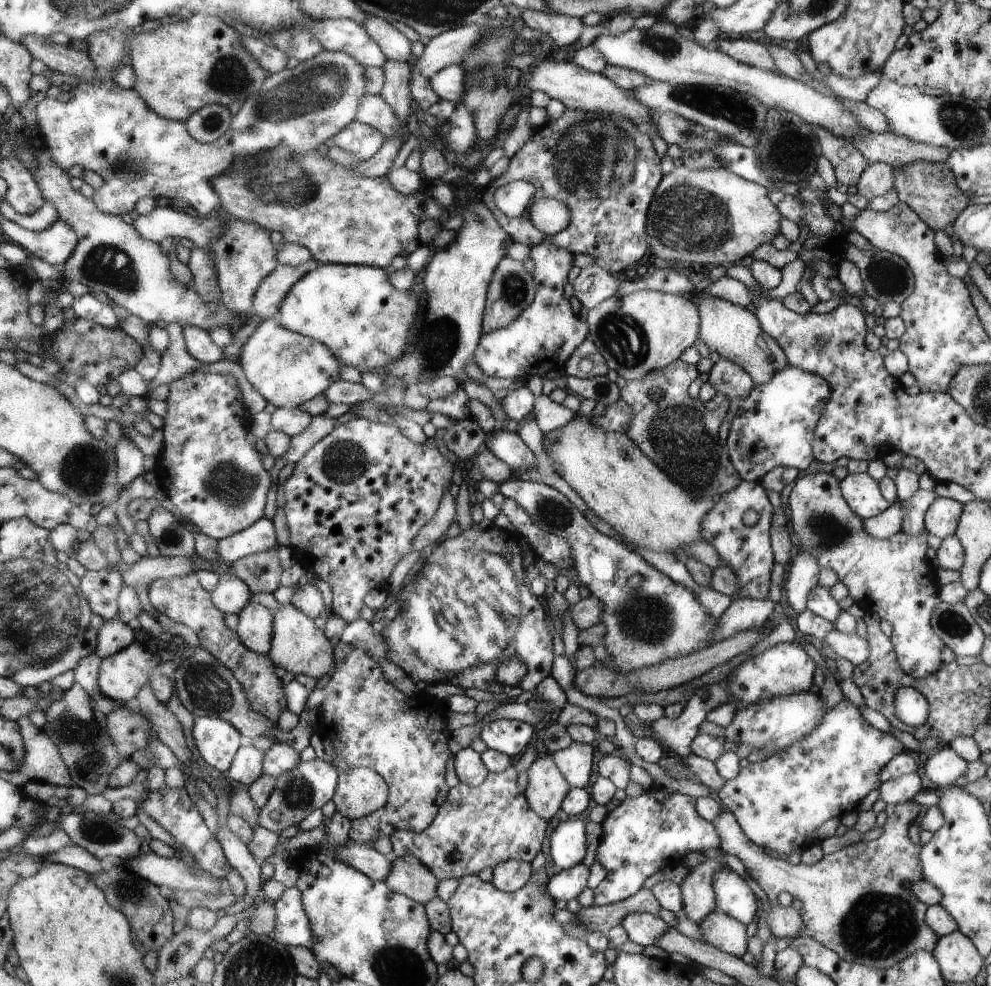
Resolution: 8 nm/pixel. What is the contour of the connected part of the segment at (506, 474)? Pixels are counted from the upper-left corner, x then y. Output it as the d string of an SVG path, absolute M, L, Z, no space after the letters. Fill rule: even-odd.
M484 448L472 458L472 468L469 472L469 478L472 480L489 480L502 484L513 477L515 475L512 474L512 470L490 450Z

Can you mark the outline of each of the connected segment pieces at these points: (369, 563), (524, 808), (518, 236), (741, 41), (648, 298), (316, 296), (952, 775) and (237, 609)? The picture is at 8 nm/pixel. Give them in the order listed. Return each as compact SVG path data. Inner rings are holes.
M357 418L350 420L344 424L337 425L329 434L326 434L321 440L302 456L302 459L294 466L294 471L282 484L282 503L284 505L284 514L286 516L286 525L290 534L290 548L294 557L300 562L308 574L319 579L320 582L328 584L330 588L330 597L328 603L334 614L342 616L347 624L357 621L362 616L362 610L366 608L364 599L366 595L374 589L389 590L390 578L393 577L394 569L398 566L398 560L410 552L410 544L414 540L414 536L418 534L418 530L422 530L422 526L426 526L438 512L440 508L440 500L444 494L444 480L448 480L452 476L452 468L448 464L448 460L438 452L438 446L434 450L426 448L424 444L416 444L412 440L408 440L398 428L394 426L386 426L370 422L370 420Z
M513 766L503 772L490 772L479 786L460 782L449 790L449 797L437 817L422 832L394 830L391 857L416 856L438 881L459 880L478 875L485 868L494 869L502 862L532 862L546 838L546 821L530 809L529 802L518 788L519 775Z
M566 108L560 118L546 121L543 127L536 129L532 138L510 158L508 170L500 178L492 179L492 184L482 189L483 203L486 207L492 206L494 218L498 223L506 226L514 243L522 243L532 247L540 242L554 242L571 254L585 254L594 259L594 262L606 272L623 274L646 254L649 249L648 229L649 210L652 208L653 199L656 197L657 187L661 185L662 172L660 172L660 158L652 148L652 140L648 134L642 134L636 122L630 118L614 116L614 114L594 114L582 110ZM522 180L532 184L535 192L527 212L522 217L506 218L496 206L492 204L492 194L496 188L510 184L511 181ZM544 198L556 198L570 208L570 224L568 228L560 230L557 234L547 236L540 232L530 222L530 208Z
M738 38L733 40L719 40L716 39L718 48L722 53L729 55L734 60L748 64L748 66L756 66L762 70L772 70L772 72L780 72L780 68L774 64L772 54L768 52L765 44L761 42L754 42L748 38Z
M638 290L631 294L616 294L604 300L594 309L590 309L586 322L590 326L587 340L594 342L605 359L606 367L617 372L619 377L625 380L640 380L678 361L680 354L696 343L700 337L701 312L688 297L656 290Z
M334 263L318 264L304 274L290 290L280 306L276 320L287 330L305 335L316 342L322 342L338 356L345 366L357 367L361 373L373 370L376 366L385 366L402 358L408 346L408 334L419 312L418 300L413 290L400 291L389 279L389 271L374 266L350 266Z
M947 746L936 755L928 757L924 775L936 785L936 788L940 788L954 784L959 776L965 774L968 764Z
M223 573L219 578L218 588L210 593L213 603L225 615L238 615L250 602L250 588L232 573Z

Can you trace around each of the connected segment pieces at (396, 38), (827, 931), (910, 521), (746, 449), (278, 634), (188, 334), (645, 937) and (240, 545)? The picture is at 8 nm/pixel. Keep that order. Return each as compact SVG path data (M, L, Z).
M376 16L366 18L366 22L360 22L370 32L370 38L374 38L385 51L389 60L396 62L409 62L412 54L412 45L404 34L396 30L388 21Z
M912 801L904 802L896 806L886 806L888 818L884 824L884 832L876 840L861 841L850 844L842 850L826 854L819 862L808 866L788 864L786 860L772 856L766 850L751 842L740 829L734 814L725 807L722 816L718 816L713 824L717 827L718 835L721 836L721 850L736 856L748 870L748 874L756 880L758 885L767 894L771 904L780 904L777 897L784 891L802 902L800 918L804 922L804 930L796 936L812 938L829 950L836 951L847 962L857 963L873 968L891 968L898 962L909 958L916 950L934 951L938 943L938 936L926 923L925 914L929 906L917 898L912 892L914 882L922 881L921 872L922 846L912 843L908 836L909 826L923 815L920 806Z
M920 489L908 500L898 499L897 502L900 504L902 512L904 512L902 531L906 532L908 536L918 536L918 534L926 532L925 515L936 498L938 498L938 494L934 490L926 491Z
M801 367L780 370L766 384L758 384L741 401L733 417L729 432L730 459L741 480L759 482L778 466L796 468L804 473L814 462L812 432L816 432L826 402L832 397L832 388L824 378Z
M280 604L273 614L273 639L272 649L267 656L272 660L276 668L282 668L285 672L292 672L310 676L319 683L323 683L324 676L330 674L334 668L334 652L328 638L316 628L314 620L308 618L304 612L300 612L292 604Z
M182 326L186 350L202 364L214 364L224 358L222 348L216 345L210 334L202 328Z
M649 913L628 914L620 925L626 930L629 940L643 946L657 945L662 939L662 934L666 934L669 926L664 919L658 915Z
M262 518L249 529L218 540L218 547L215 550L218 557L233 565L236 560L242 560L255 553L280 548L272 520Z

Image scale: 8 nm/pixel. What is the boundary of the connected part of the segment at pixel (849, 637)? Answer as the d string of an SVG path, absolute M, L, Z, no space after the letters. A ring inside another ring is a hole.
M833 629L824 636L822 644L823 642L832 649L836 658L844 658L850 661L854 667L869 659L869 643L860 634L844 634Z

